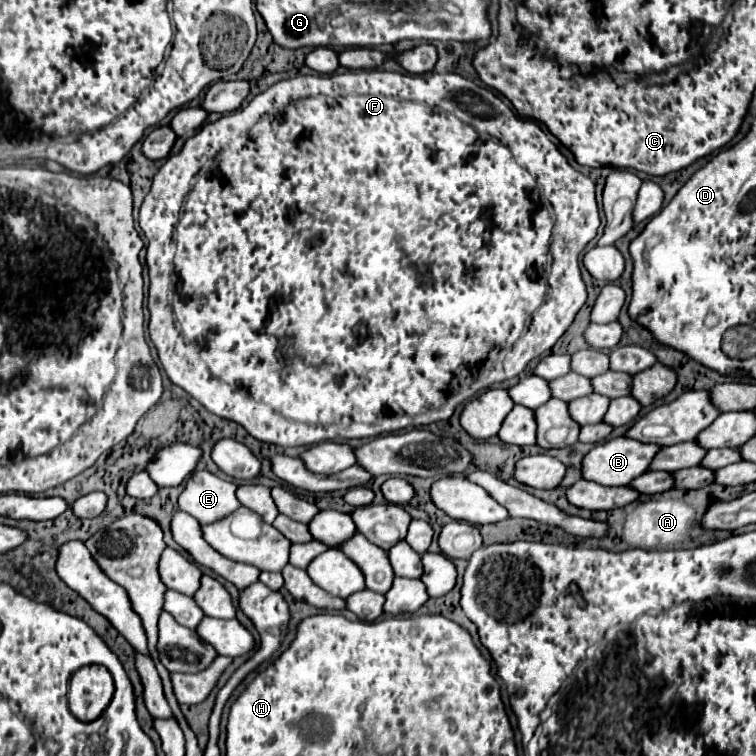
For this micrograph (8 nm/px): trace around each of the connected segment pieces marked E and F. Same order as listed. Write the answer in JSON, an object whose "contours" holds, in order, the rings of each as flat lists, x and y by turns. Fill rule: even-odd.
{"contours":[[[194,470,180,494,180,510,192,514,200,524,218,522,234,514,242,504,236,498,236,484,222,480,208,470]],[[374,69,349,70,342,74,330,74,330,76,296,76,290,80,282,80,270,86,266,92,258,94,244,108,224,114,216,122,204,124,200,132,188,138,182,150,170,156,166,164,154,176,152,188,142,202,138,224,144,236,148,238,146,264,150,270,150,296,148,296,150,338,158,350,158,358,168,378,176,386,184,388,192,398,196,398,202,406,206,406,216,416,238,422,240,426,246,428,248,434,252,434,260,442,286,448,286,446,312,446,312,444,326,440,347,441,374,438,378,434,388,434,388,432,406,428,424,427,434,422,447,421,454,414,458,404,466,402,479,391,496,382,518,376,528,366,530,360,548,352,558,342,558,338,572,324,578,310,584,306,586,284,582,280,578,260,580,260,580,252,584,250,584,246,598,232,600,214,598,214,598,202,596,202,596,184,588,176,584,176,582,172,570,166,566,156,556,148,554,142,548,140,548,136,542,132,542,128,534,120,520,118,500,96,496,96,488,88,482,88,474,84,472,80,466,80,458,74,434,74,432,72,432,74,416,76,416,74,398,74,398,72]]]}

